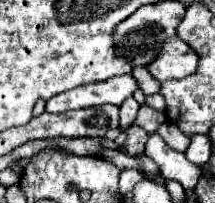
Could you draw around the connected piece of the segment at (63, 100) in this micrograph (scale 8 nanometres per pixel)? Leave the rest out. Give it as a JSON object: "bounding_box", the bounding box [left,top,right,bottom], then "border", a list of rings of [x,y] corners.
{"bounding_box":[46,74,140,114],"border":[[[122,74],[118,78],[108,78],[106,82],[92,82],[90,86],[80,86],[66,90],[50,100],[46,100],[46,112],[60,114],[66,110],[78,110],[98,104],[116,104],[120,106],[128,96],[132,96],[140,84],[132,74]]]}

